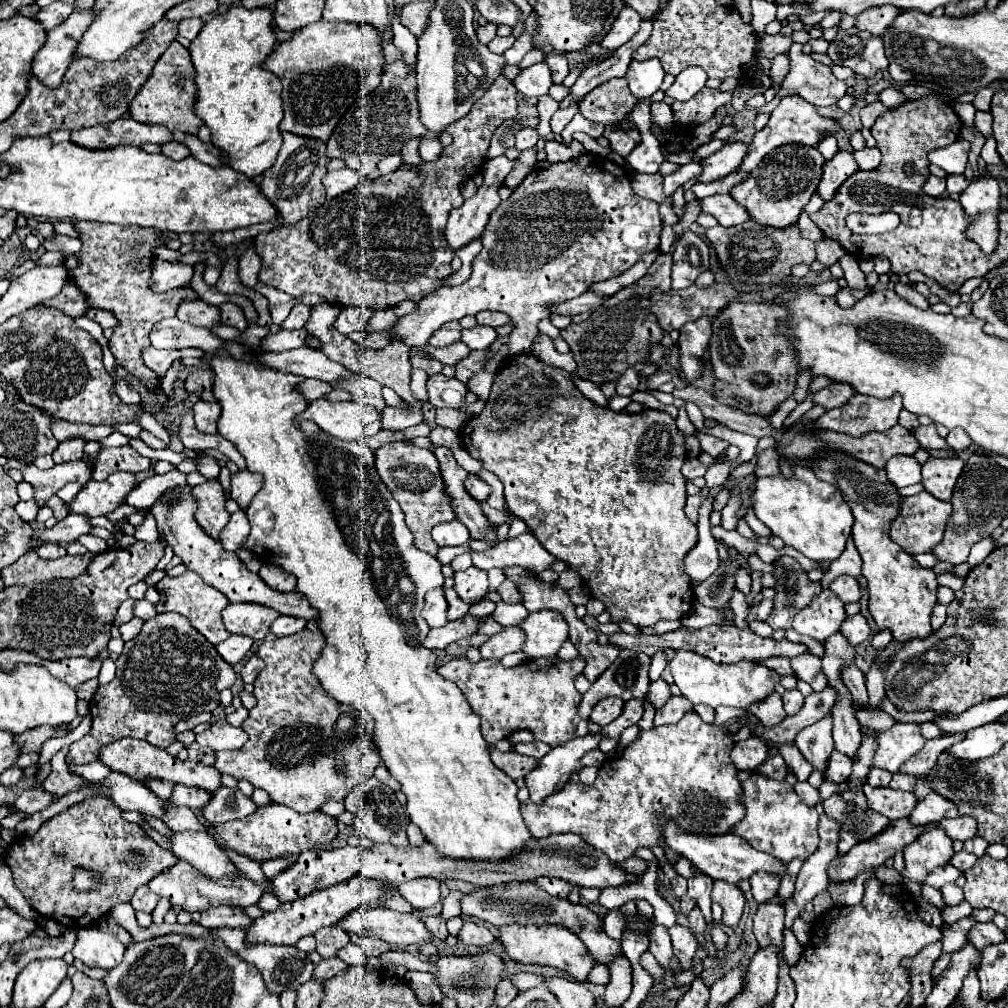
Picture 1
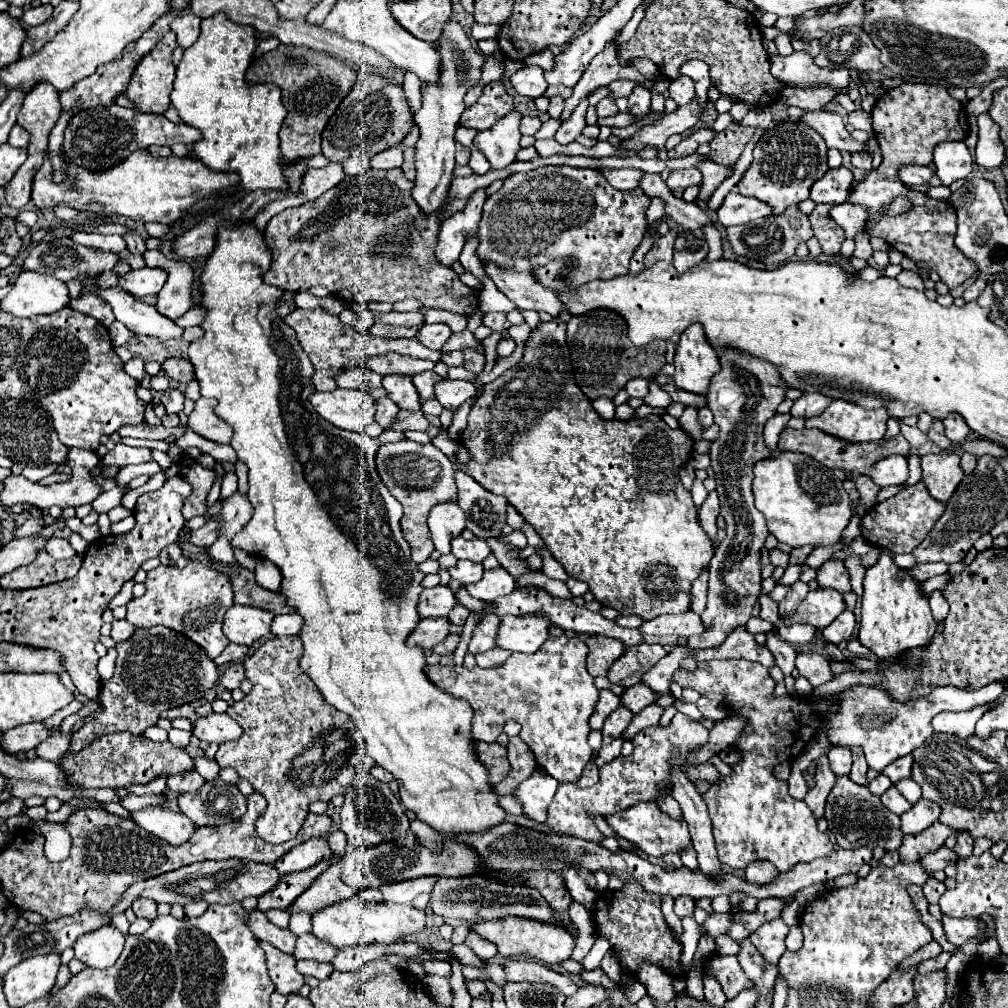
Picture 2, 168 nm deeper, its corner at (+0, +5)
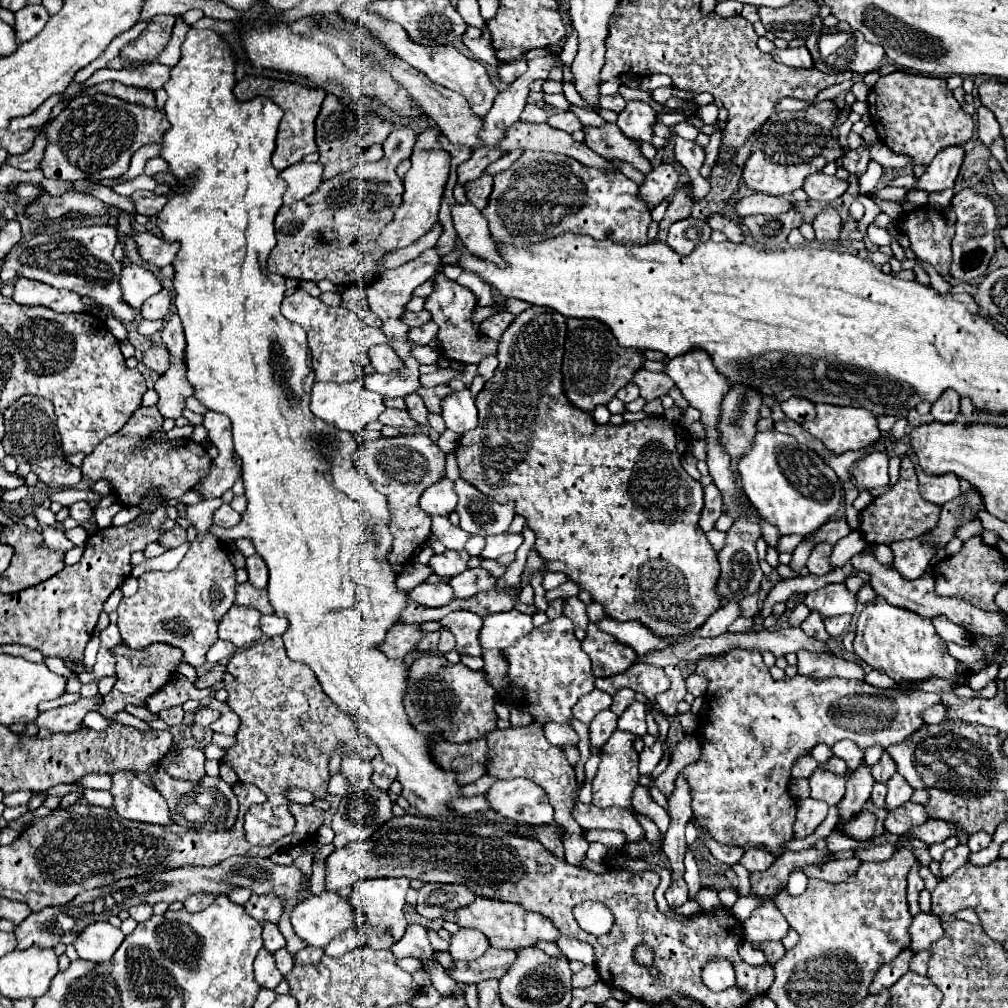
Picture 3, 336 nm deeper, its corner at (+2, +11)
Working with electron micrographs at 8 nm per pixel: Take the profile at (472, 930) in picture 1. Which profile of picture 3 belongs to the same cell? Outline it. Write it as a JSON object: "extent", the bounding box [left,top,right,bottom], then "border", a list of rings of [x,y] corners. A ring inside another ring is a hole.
{"extent":[450,928,490,960],"border":[[[460,928],[450,938],[450,954],[454,960],[476,960],[490,948],[490,940],[480,930]]]}

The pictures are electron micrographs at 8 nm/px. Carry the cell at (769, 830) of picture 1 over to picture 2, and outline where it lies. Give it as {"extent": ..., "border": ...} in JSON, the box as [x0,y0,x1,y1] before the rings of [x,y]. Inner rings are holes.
{"extent":[674,658,1004,872],"border":[[[732,658],[700,662],[694,672],[676,670],[674,680],[682,688],[692,688],[726,706],[740,704],[742,708],[738,714],[746,720],[742,738],[734,742],[742,760],[732,764],[732,774],[720,776],[718,784],[712,784],[702,796],[714,826],[720,862],[732,870],[744,870],[750,862],[768,860],[780,872],[790,870],[798,862],[828,856],[832,852],[832,844],[828,834],[818,832],[814,816],[804,816],[804,812],[800,812],[804,810],[802,802],[788,796],[787,783],[785,785],[784,781],[776,780],[772,774],[776,764],[796,758],[818,732],[824,732],[832,746],[860,746],[868,766],[882,772],[884,766],[910,754],[932,736],[930,722],[938,712],[970,710],[978,704],[996,700],[1004,692],[1002,682],[992,682],[974,692],[954,686],[940,686],[928,696],[901,703],[876,687],[856,686],[836,698],[838,710],[834,710],[834,702],[828,702],[826,706],[822,702],[808,704],[808,700],[788,694],[776,698],[776,682],[768,674],[768,668],[748,660]]]}

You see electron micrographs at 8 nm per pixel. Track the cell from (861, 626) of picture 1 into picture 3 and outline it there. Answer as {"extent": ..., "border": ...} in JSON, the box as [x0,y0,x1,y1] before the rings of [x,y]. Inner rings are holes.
{"extent":[824,614,852,636],"border":[[[850,614],[824,618],[824,624],[826,624],[826,630],[828,630],[830,636],[842,636],[850,628],[850,622],[852,622],[852,616]]]}

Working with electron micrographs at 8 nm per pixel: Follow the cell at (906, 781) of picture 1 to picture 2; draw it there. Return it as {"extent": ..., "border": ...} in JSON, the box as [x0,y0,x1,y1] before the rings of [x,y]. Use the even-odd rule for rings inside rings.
{"extent":[896,778,922,804],"border":[[[904,778],[904,780],[900,780],[898,784],[896,784],[896,788],[912,802],[912,804],[916,804],[920,798],[922,798],[922,792],[920,792],[920,788],[918,788],[918,784],[912,780],[912,778]]]}

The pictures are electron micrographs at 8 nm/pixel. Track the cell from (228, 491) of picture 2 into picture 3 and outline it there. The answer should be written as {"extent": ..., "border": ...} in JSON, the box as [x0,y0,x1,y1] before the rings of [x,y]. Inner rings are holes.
{"extent":[118,498,236,668],"border":[[[222,498],[202,500],[188,506],[186,518],[196,526],[198,540],[172,572],[146,572],[138,578],[138,592],[124,598],[118,606],[118,628],[122,640],[130,648],[144,648],[152,642],[166,642],[184,652],[184,660],[198,668],[206,662],[206,652],[218,640],[218,624],[236,594],[236,568],[228,560],[226,546],[208,538],[214,510],[222,506]]]}

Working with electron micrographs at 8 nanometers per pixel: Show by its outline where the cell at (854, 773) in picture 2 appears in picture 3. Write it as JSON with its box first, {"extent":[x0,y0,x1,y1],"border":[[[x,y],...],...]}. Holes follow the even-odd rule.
{"extent":[838,764,872,818],"border":[[[860,764],[856,770],[852,770],[846,778],[846,794],[838,804],[838,810],[842,812],[842,818],[850,818],[854,812],[860,812],[864,802],[870,798],[872,792],[872,772],[870,766]]]}

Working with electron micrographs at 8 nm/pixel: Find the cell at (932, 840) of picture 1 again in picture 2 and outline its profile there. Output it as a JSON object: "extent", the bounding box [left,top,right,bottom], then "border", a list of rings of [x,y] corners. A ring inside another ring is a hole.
{"extent":[898,822,952,862],"border":[[[934,822],[930,828],[922,830],[920,834],[908,834],[902,838],[902,846],[898,848],[900,860],[902,862],[918,862],[924,854],[938,850],[940,846],[944,846],[944,840],[952,834],[952,828],[942,824],[942,822]]]}

